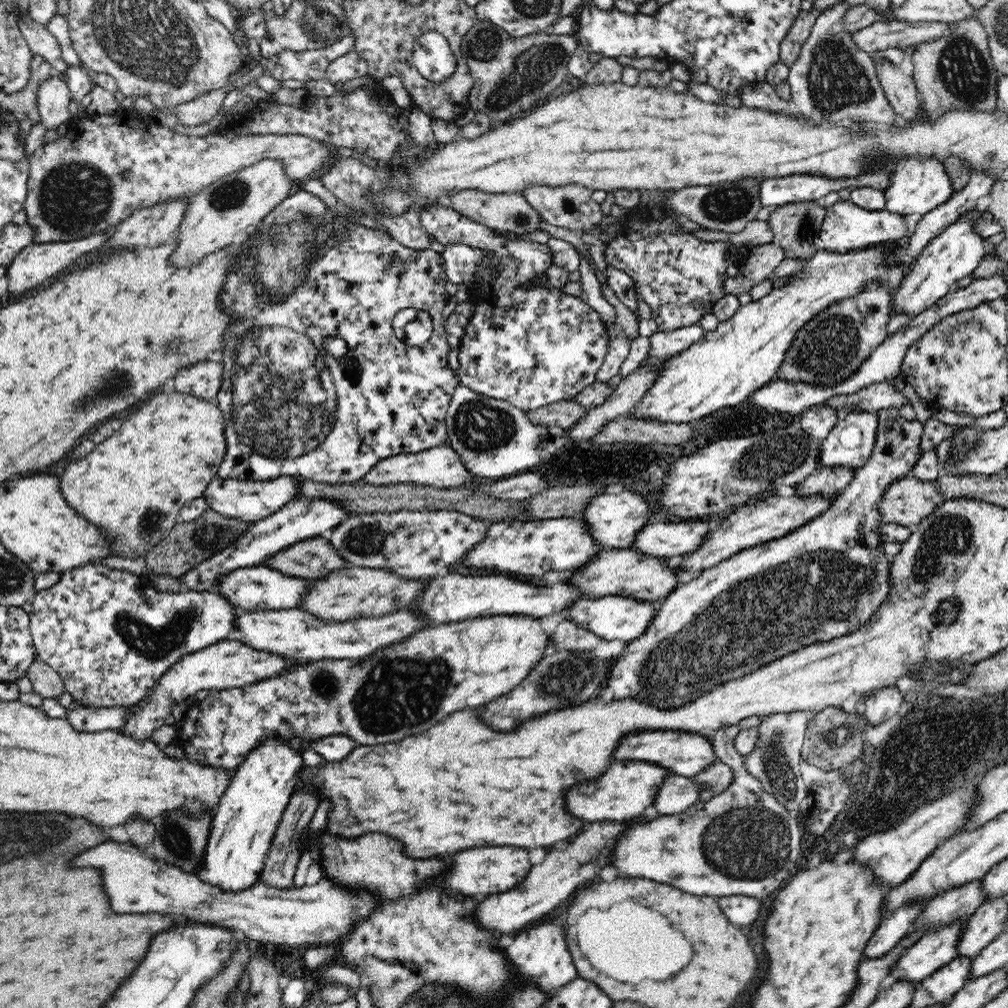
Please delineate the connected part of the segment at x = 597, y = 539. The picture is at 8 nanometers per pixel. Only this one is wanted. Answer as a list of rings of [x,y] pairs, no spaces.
[[[622,491],[616,495],[600,493],[592,496],[579,518],[586,521],[586,529],[592,541],[601,550],[629,549],[634,543],[638,528],[650,522],[650,512],[652,512],[652,506],[648,500],[644,500],[640,491]]]

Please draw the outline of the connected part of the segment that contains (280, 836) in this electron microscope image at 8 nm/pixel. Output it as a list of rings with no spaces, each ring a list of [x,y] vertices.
[[[308,789],[293,793],[290,797],[288,807],[282,815],[280,824],[275,832],[269,853],[266,855],[261,872],[261,883],[278,888],[290,888],[293,886],[294,872],[296,872],[296,864],[298,864],[302,848],[302,836],[304,836],[304,830],[306,830],[308,822],[314,816],[314,810],[316,810],[318,802],[320,802],[318,796],[314,792],[308,792]]]

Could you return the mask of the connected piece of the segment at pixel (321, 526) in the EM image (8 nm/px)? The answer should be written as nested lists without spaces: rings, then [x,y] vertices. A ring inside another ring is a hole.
[[[324,499],[290,501],[274,514],[252,524],[247,533],[238,538],[230,548],[207,558],[185,575],[182,575],[184,584],[198,592],[207,591],[208,588],[214,586],[216,578],[220,578],[222,574],[232,572],[237,568],[262,565],[266,558],[270,558],[277,552],[297,544],[300,540],[328,534],[349,515],[346,509],[342,509],[340,505]]]

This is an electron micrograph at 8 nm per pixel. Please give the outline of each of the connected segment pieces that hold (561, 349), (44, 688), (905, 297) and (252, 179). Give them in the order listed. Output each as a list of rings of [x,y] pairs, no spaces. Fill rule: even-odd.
[[[445,203],[438,206],[422,205],[418,214],[428,234],[438,242],[444,245],[448,242],[463,242],[468,246],[487,250],[492,252],[491,264],[502,267],[502,274],[498,271],[494,271],[494,274],[484,271],[482,276],[474,279],[490,284],[494,289],[494,295],[486,292],[482,294],[484,302],[476,302],[476,313],[470,319],[468,330],[462,338],[458,368],[462,385],[487,398],[507,401],[526,412],[554,402],[574,399],[580,390],[596,381],[596,374],[604,362],[609,346],[607,326],[600,314],[580,298],[566,296],[560,289],[541,288],[533,284],[536,274],[553,266],[552,253],[548,245],[499,238],[493,229],[462,216]]]
[[[37,658],[26,670],[26,675],[33,684],[33,690],[42,698],[58,698],[65,692],[60,675],[47,662]]]
[[[972,208],[972,210],[966,210],[964,214],[958,214],[958,218],[947,226],[942,234],[933,238],[924,247],[921,255],[913,262],[914,266],[910,268],[910,272],[905,274],[902,286],[893,291],[894,314],[904,310],[915,317],[949,294],[966,276],[972,275],[989,249],[984,238],[973,227],[984,213],[984,210]]]
[[[264,159],[227,174],[187,200],[184,218],[172,239],[177,240],[170,254],[170,265],[177,269],[202,266],[202,260],[218,249],[235,244],[254,232],[257,224],[274,210],[278,202],[292,194],[297,182],[286,177],[282,161]]]

